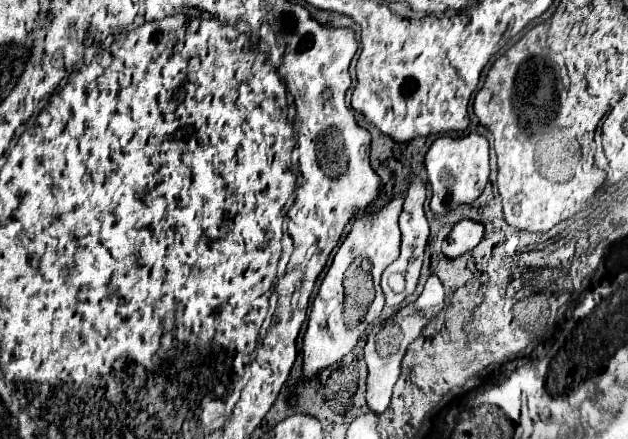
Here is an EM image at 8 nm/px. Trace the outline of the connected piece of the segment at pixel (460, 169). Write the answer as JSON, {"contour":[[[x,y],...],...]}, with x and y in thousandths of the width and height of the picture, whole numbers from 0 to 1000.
{"contour":[[[748,303],[739,312],[710,308],[710,312],[697,312],[688,326],[688,335],[678,349],[678,390],[682,390],[685,421],[691,431],[685,476],[694,490],[707,490],[723,472],[736,462],[752,462],[755,453],[764,449],[780,399],[777,349],[780,349],[777,317],[761,303]]]}

